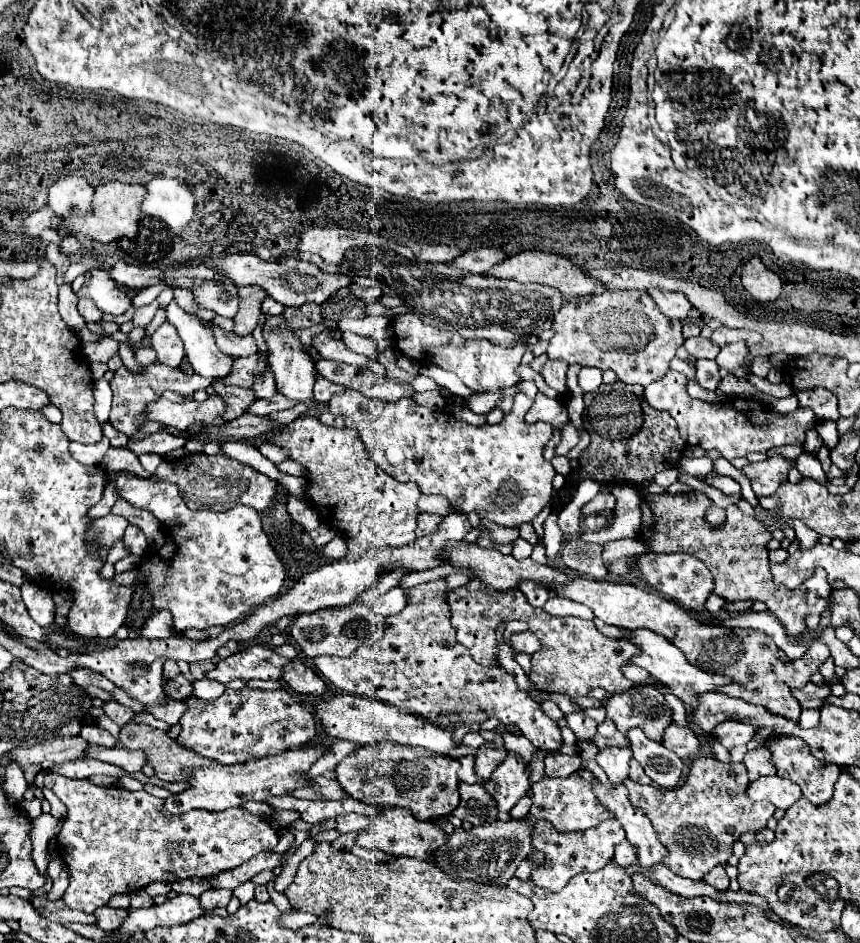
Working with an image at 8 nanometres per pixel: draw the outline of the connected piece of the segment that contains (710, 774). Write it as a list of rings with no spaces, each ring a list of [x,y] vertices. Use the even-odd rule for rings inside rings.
[[[699,753],[691,759],[689,773],[677,789],[645,787],[631,779],[625,781],[625,787],[629,791],[629,801],[643,809],[661,845],[665,845],[667,857],[663,863],[679,877],[701,879],[715,865],[727,863],[733,855],[733,843],[739,841],[743,833],[759,833],[765,829],[767,819],[775,811],[767,801],[749,801],[745,797],[747,783],[749,777],[743,763],[727,765],[713,755]]]

